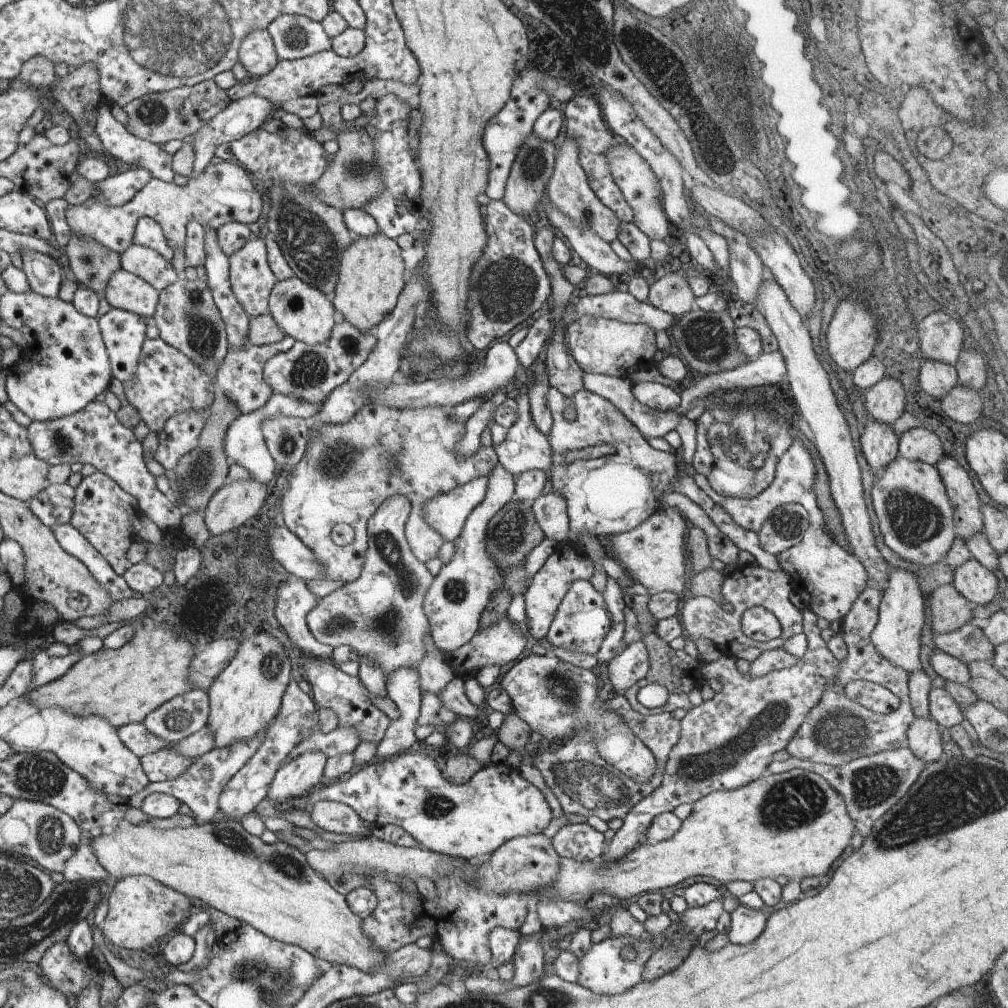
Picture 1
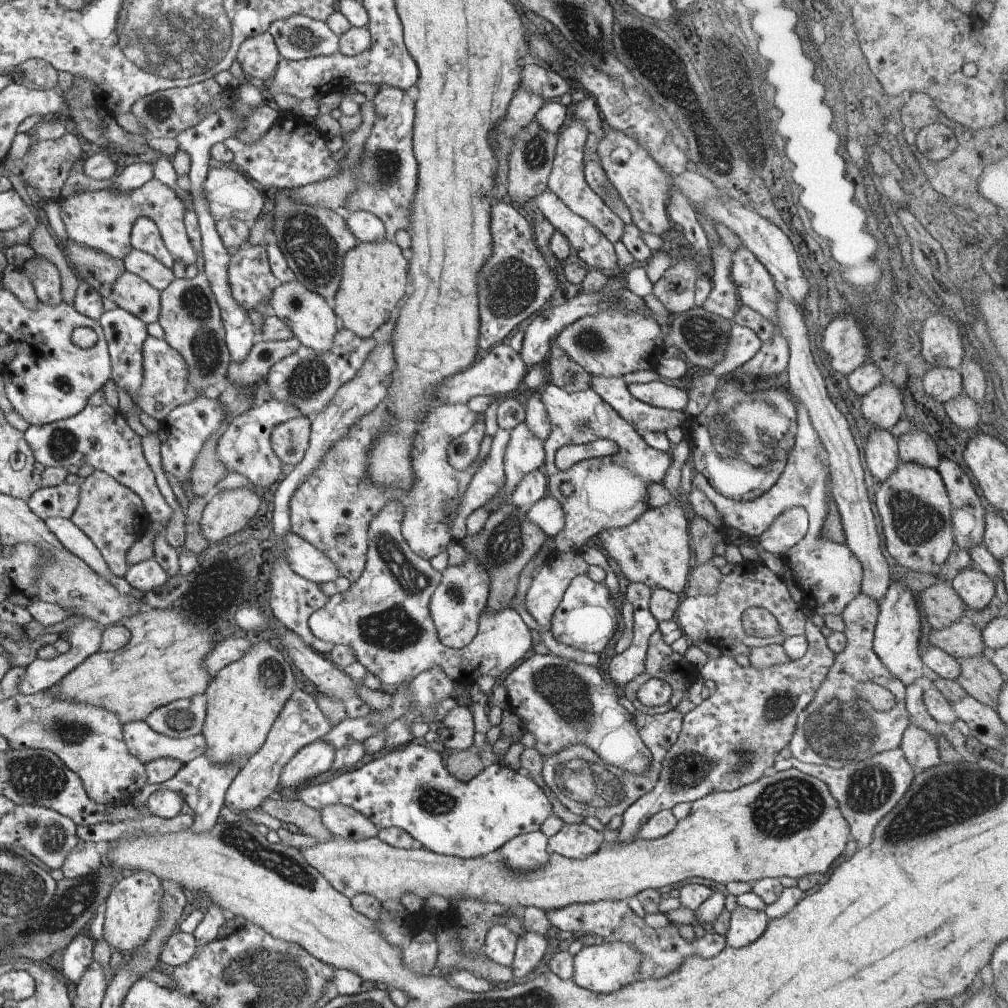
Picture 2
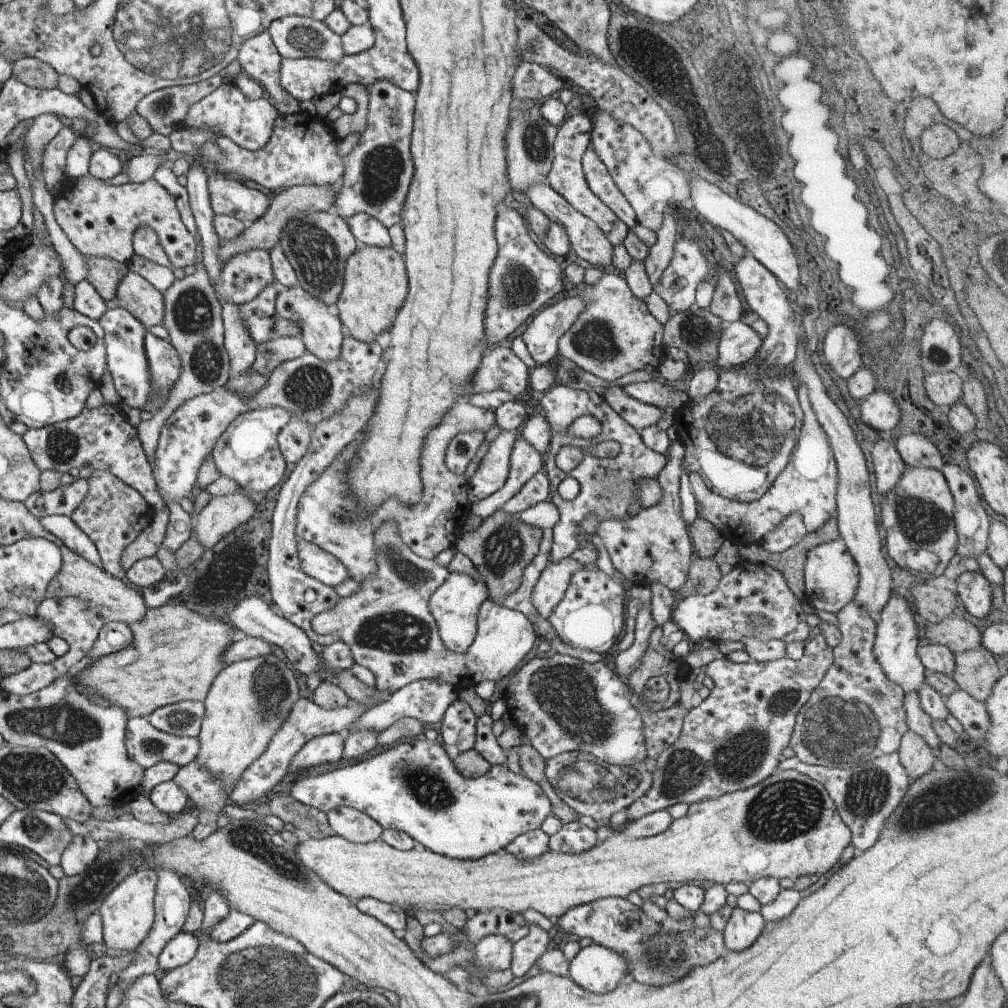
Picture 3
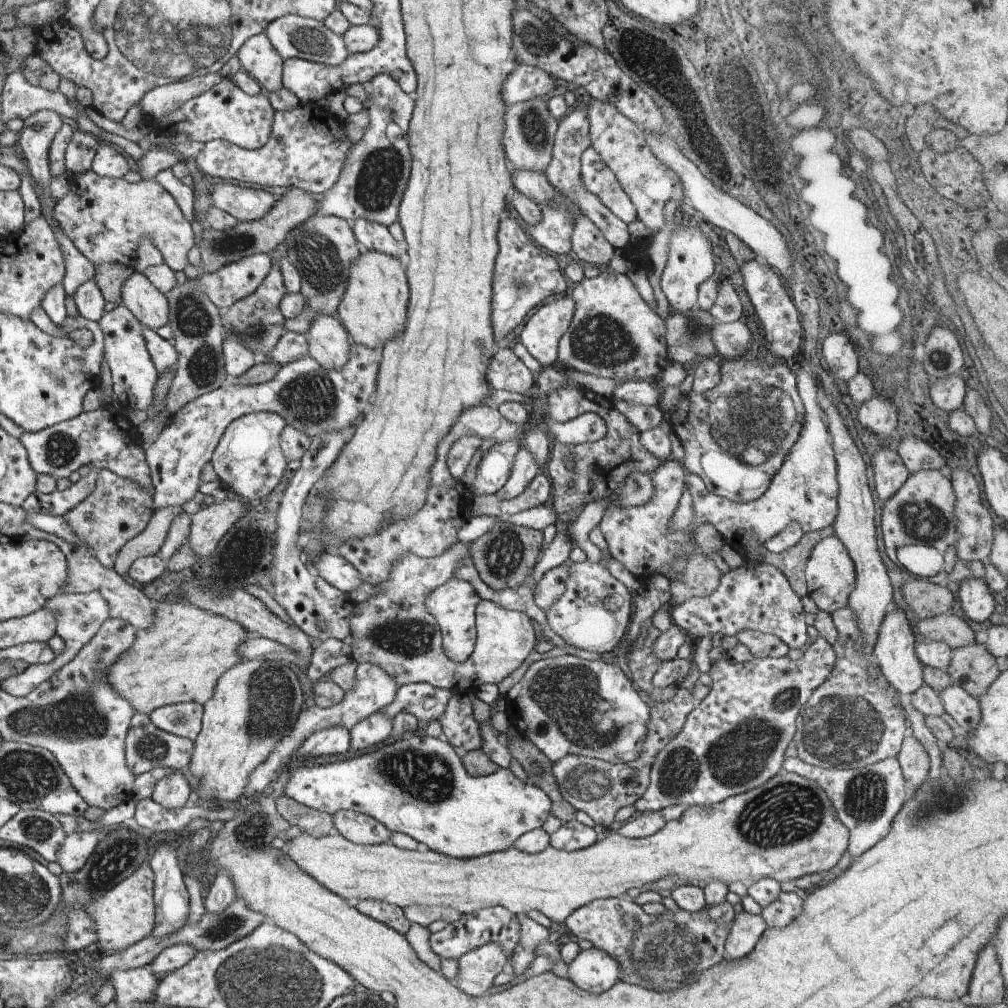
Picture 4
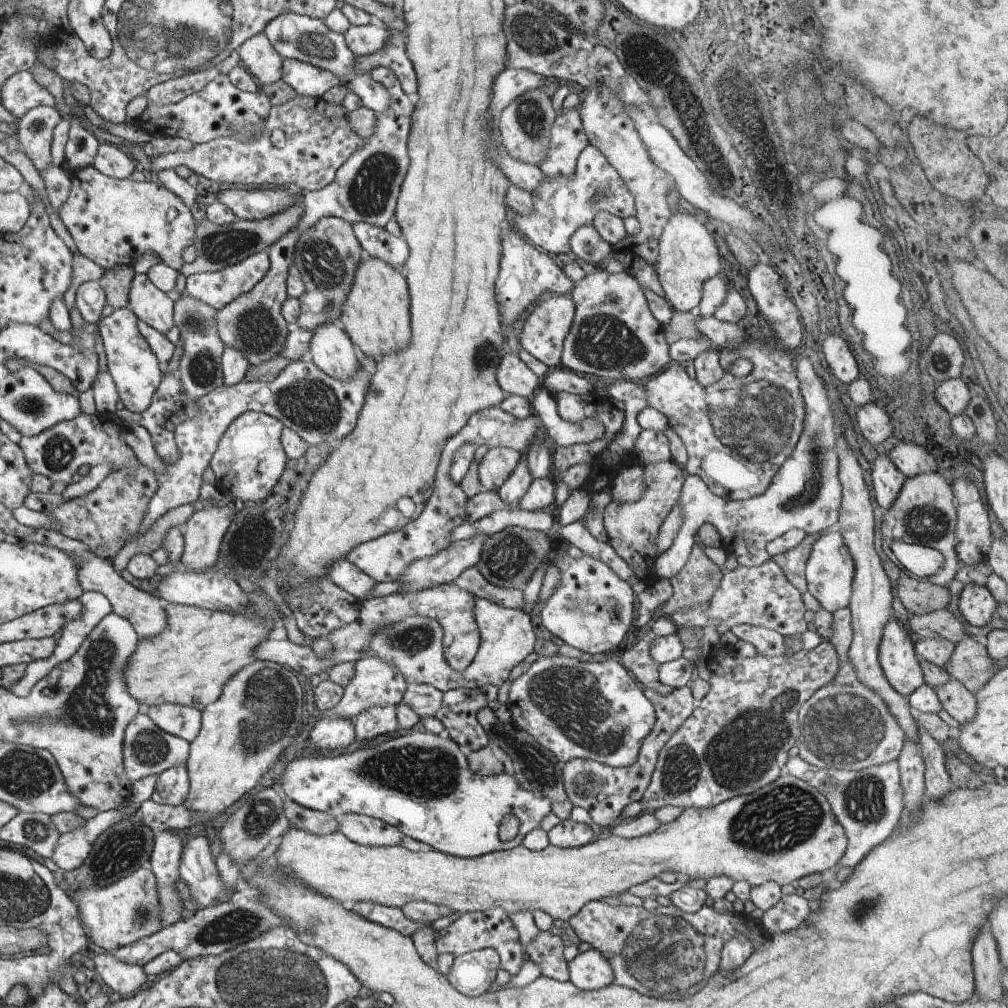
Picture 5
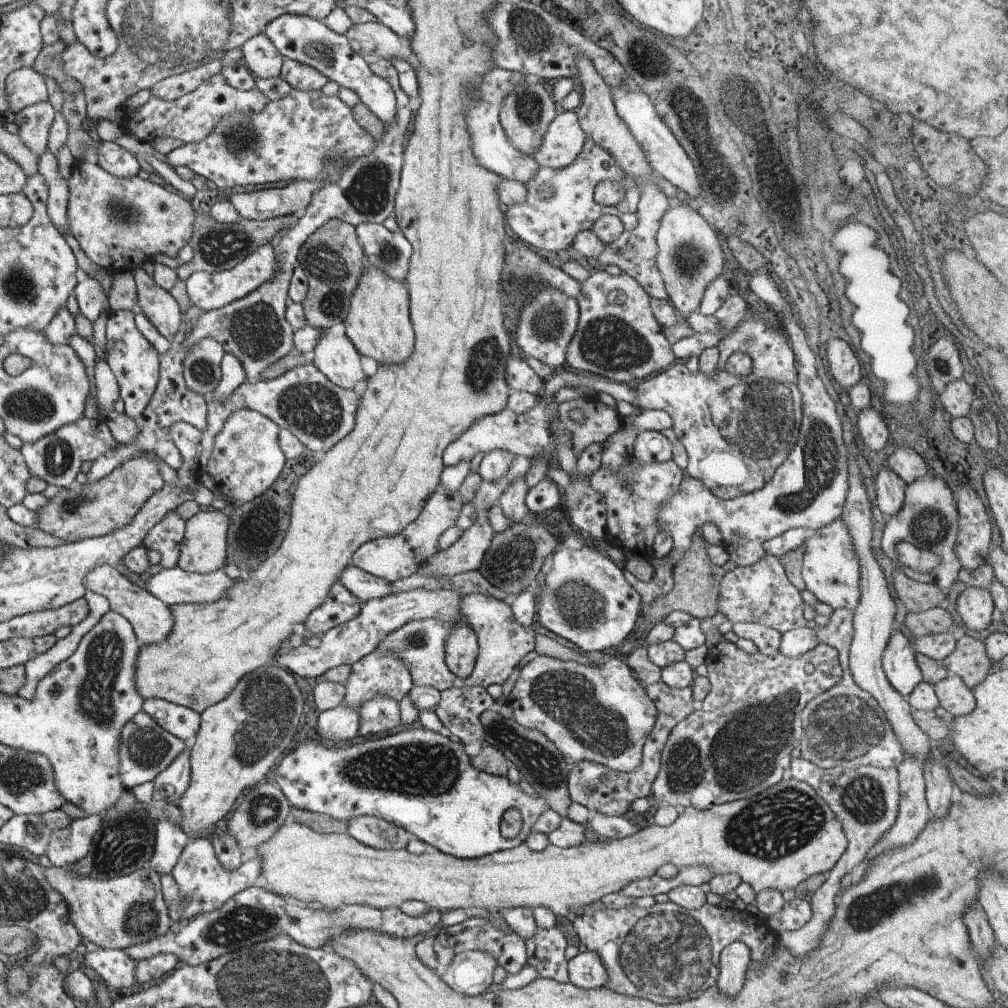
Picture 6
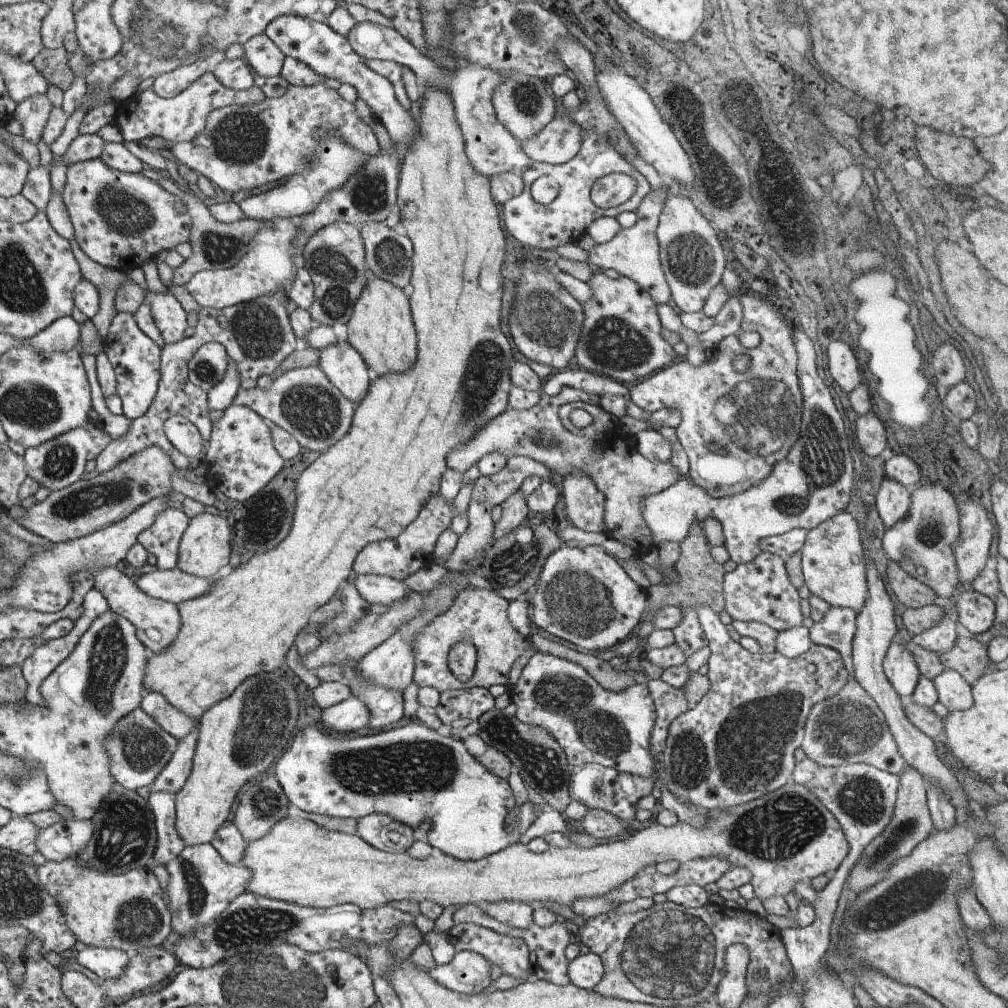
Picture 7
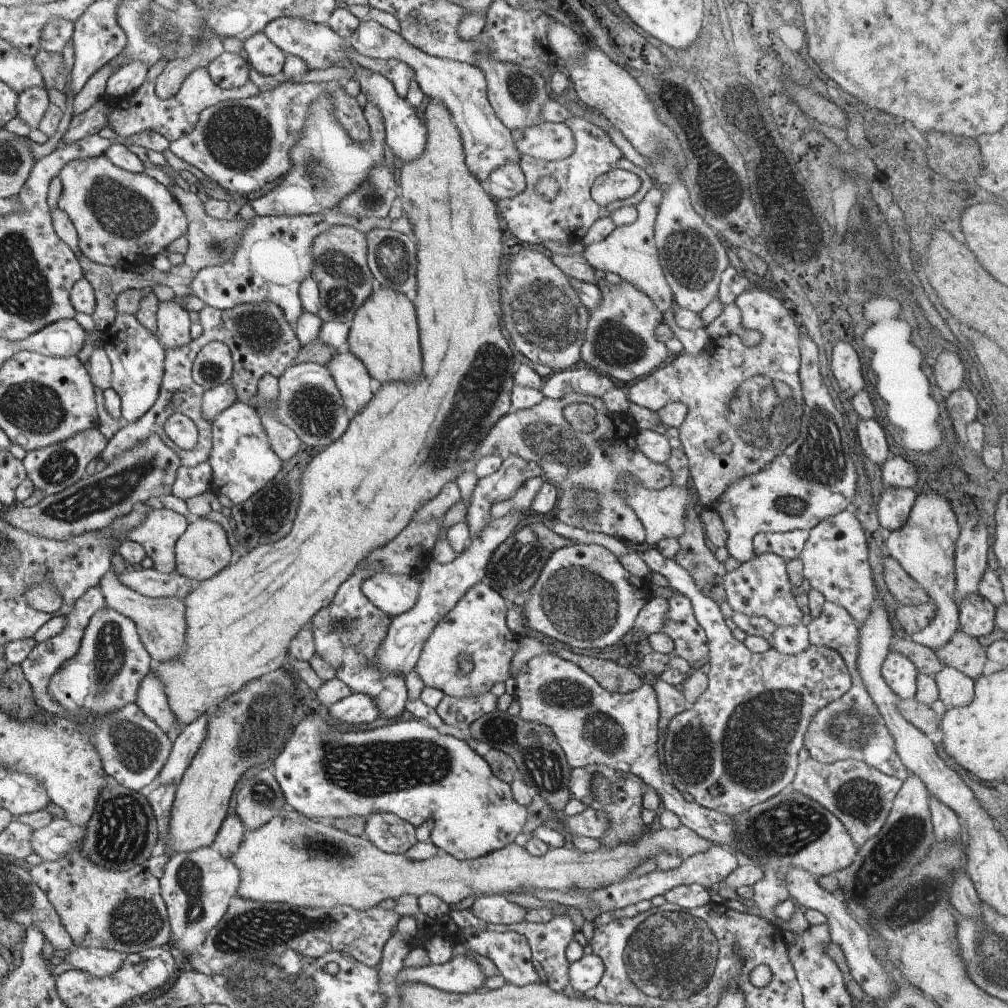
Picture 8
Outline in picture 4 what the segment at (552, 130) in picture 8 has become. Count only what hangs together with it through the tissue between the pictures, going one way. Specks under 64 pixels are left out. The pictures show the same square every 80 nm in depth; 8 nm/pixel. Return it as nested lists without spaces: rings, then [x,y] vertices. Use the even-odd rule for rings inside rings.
[[[577,109],[558,121],[552,147],[553,157],[544,172],[548,182],[562,195],[569,197],[583,215],[586,215],[603,232],[606,240],[616,247],[630,245],[628,225],[618,218],[604,203],[584,186],[581,177],[581,154],[591,146],[589,120],[585,110]]]

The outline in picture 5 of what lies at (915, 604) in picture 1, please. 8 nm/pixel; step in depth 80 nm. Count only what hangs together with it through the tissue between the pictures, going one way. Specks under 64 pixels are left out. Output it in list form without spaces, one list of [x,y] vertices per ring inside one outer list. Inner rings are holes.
[[[895,616],[884,625],[878,656],[886,680],[898,694],[911,695],[925,683],[915,642]]]

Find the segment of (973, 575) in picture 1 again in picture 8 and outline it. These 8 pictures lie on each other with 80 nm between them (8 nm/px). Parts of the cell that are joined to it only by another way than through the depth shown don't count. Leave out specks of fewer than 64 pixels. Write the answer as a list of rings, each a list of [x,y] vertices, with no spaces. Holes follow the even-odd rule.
[[[980,593],[965,596],[959,608],[960,630],[974,638],[990,634],[995,625],[995,609]]]

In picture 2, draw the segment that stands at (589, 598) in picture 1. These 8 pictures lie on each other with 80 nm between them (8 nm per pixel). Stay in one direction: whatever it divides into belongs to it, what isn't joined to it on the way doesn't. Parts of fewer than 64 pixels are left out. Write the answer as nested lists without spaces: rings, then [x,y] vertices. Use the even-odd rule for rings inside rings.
[[[588,575],[574,577],[553,612],[550,634],[562,645],[587,653],[600,654],[617,629],[617,610],[609,587],[592,581]]]

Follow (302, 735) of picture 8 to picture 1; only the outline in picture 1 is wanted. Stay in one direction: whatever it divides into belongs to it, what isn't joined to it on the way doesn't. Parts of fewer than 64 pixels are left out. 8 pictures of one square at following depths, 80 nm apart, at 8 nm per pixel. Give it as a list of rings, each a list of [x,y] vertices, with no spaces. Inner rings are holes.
[[[417,746],[380,763],[370,762],[359,772],[352,774],[348,780],[319,785],[308,794],[308,799],[311,802],[308,808],[318,801],[347,804],[364,822],[372,826],[383,827],[388,823],[401,826],[422,847],[468,862],[489,856],[511,838],[542,833],[553,819],[550,806],[542,792],[524,779],[518,769],[510,767],[506,762],[491,762],[475,772],[466,783],[454,785],[442,776],[436,761]]]

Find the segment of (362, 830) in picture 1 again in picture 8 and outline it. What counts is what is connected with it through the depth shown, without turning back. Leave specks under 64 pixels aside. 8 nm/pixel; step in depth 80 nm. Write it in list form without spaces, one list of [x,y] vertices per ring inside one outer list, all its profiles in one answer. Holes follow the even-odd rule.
[[[374,813],[365,817],[363,836],[382,852],[404,855],[416,840],[416,827],[392,813]]]

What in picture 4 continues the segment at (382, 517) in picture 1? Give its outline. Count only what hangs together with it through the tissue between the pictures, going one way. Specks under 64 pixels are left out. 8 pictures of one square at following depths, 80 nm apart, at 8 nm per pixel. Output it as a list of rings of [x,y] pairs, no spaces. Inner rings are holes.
[[[458,540],[455,545],[434,558],[426,559],[412,553],[404,553],[396,557],[388,578],[382,584],[376,585],[378,593],[366,601],[356,601],[350,616],[346,618],[349,624],[349,638],[352,638],[352,644],[349,644],[352,660],[357,663],[378,665],[400,687],[408,683],[427,682],[454,693],[475,694],[479,685],[487,682],[497,685],[512,674],[528,658],[539,640],[534,633],[531,618],[525,612],[506,610],[499,604],[492,603],[491,600],[482,599],[478,603],[476,612],[477,642],[473,654],[464,663],[453,663],[443,649],[441,628],[438,628],[437,620],[434,620],[434,617],[430,616],[424,608],[425,598],[434,592],[435,588],[454,577],[457,564],[462,559],[470,559],[469,554],[467,544]]]

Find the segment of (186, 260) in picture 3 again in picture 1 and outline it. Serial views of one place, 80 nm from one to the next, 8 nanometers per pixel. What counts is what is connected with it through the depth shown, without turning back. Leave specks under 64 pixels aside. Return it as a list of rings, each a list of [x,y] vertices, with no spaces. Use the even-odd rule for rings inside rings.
[[[215,160],[198,176],[190,176],[183,186],[152,177],[132,200],[122,206],[108,206],[89,198],[82,205],[69,205],[66,218],[72,233],[92,237],[120,254],[133,243],[136,223],[141,218],[150,217],[158,222],[172,248],[184,247],[188,238],[188,224],[192,220],[215,231],[226,223],[252,224],[265,214],[264,203],[265,198],[256,191],[251,175],[240,163]]]

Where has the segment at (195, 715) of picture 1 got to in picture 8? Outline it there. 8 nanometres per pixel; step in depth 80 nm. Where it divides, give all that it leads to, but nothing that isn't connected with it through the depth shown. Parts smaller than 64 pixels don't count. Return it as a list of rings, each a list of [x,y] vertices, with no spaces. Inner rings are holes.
[[[152,672],[142,679],[135,703],[140,710],[169,735],[176,734],[179,722],[170,708],[161,680]]]

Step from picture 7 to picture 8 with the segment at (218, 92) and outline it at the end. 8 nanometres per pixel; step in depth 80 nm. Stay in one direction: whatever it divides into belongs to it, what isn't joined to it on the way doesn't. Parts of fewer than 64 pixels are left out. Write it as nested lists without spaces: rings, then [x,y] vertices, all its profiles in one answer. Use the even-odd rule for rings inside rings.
[[[201,68],[186,78],[177,98],[162,99],[156,93],[155,81],[144,81],[134,94],[124,97],[114,108],[109,108],[107,126],[114,129],[115,134],[120,137],[131,137],[142,131],[154,131],[171,143],[183,135],[189,135],[196,128],[205,108],[213,107],[222,101],[252,98],[260,93],[258,86],[251,80],[243,87],[222,89],[222,84],[218,84],[218,80],[214,80],[214,76],[210,74],[210,68]]]

